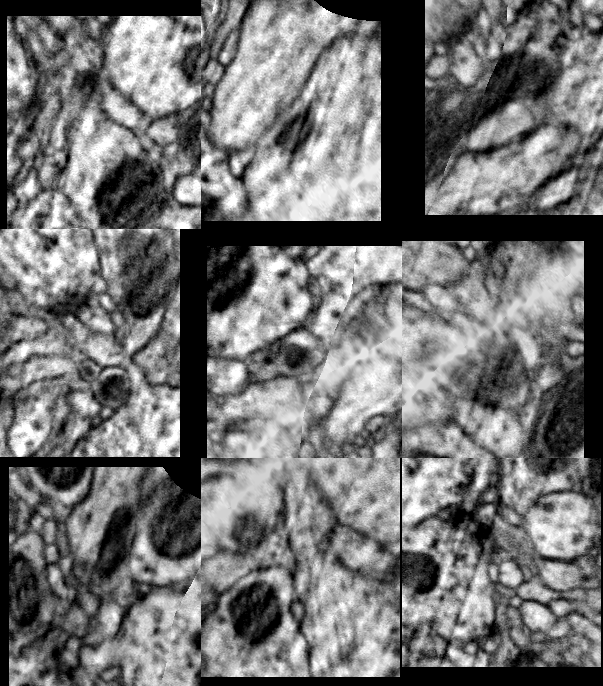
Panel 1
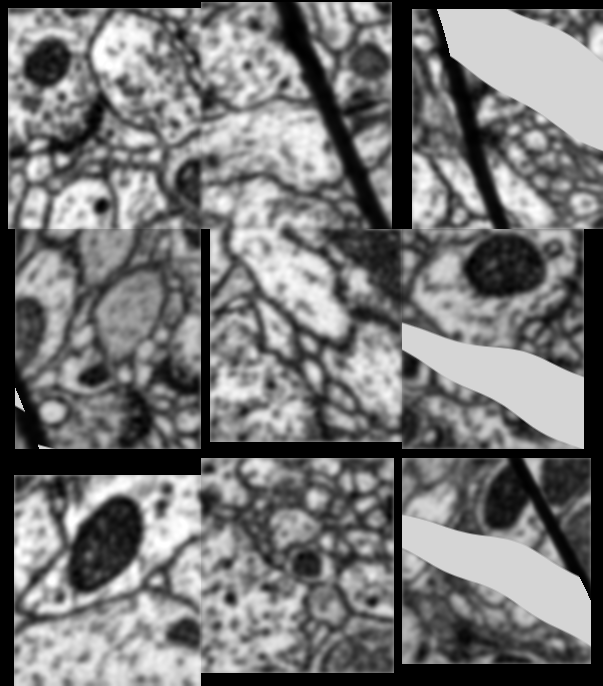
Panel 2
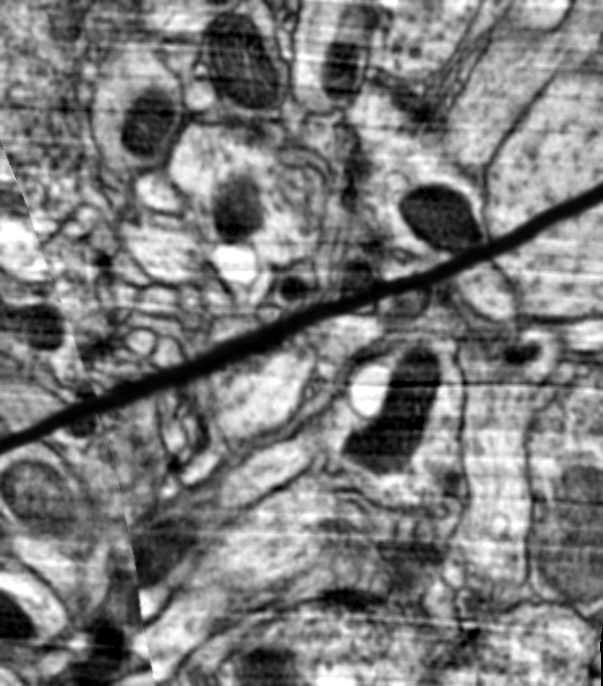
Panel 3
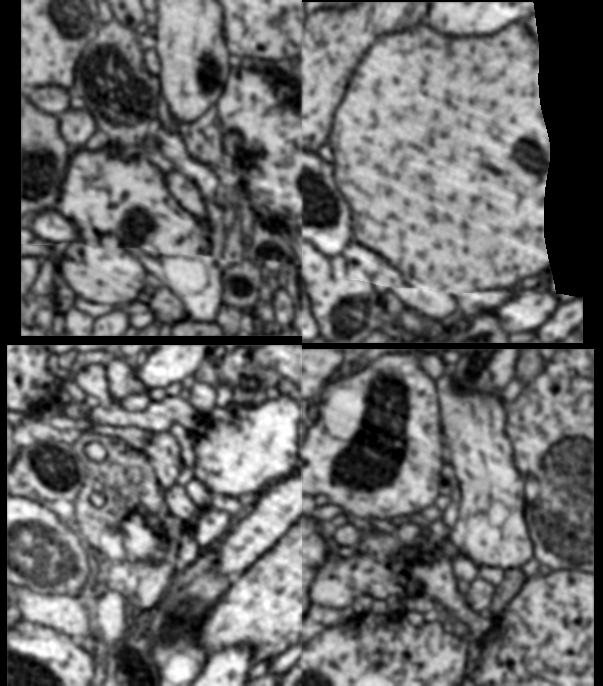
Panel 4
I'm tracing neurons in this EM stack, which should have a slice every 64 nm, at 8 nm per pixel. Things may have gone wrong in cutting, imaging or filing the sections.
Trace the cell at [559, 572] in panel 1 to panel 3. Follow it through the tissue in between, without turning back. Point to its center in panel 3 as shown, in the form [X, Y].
[159, 300]

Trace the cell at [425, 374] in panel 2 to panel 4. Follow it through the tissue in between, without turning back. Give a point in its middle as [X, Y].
[242, 283]

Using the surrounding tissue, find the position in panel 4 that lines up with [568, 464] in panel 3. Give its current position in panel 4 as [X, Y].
[554, 440]

